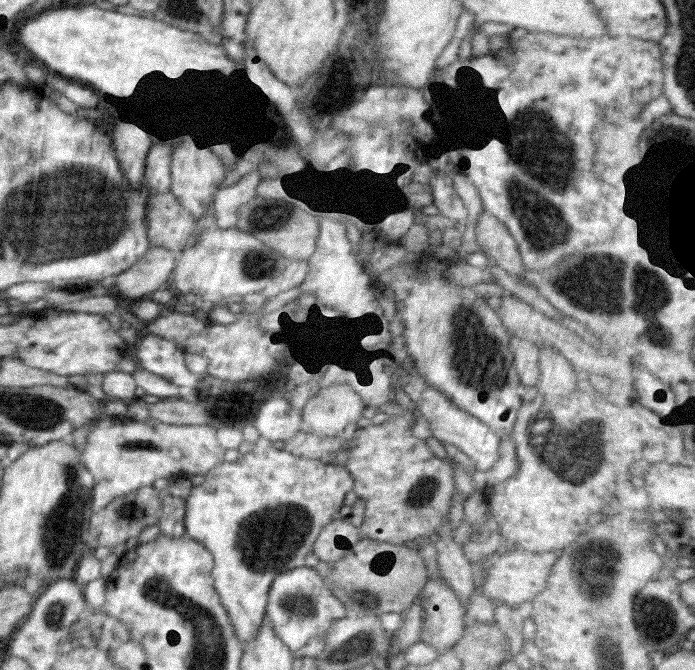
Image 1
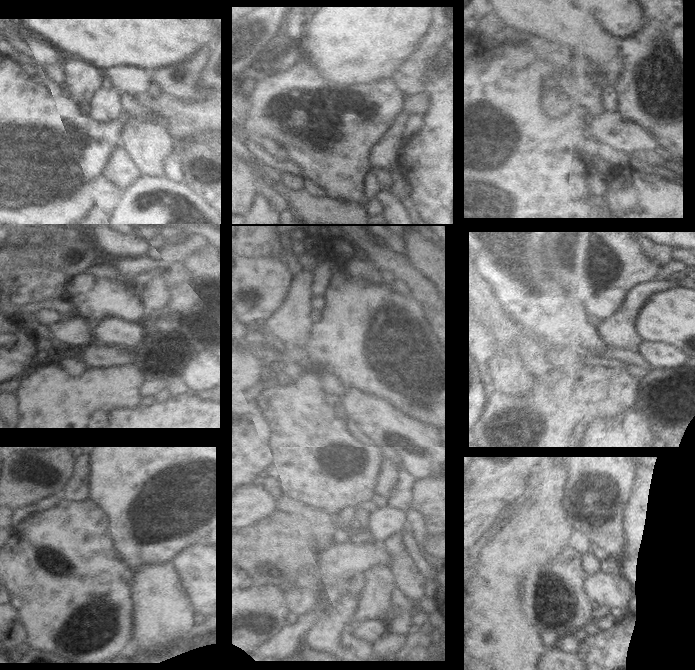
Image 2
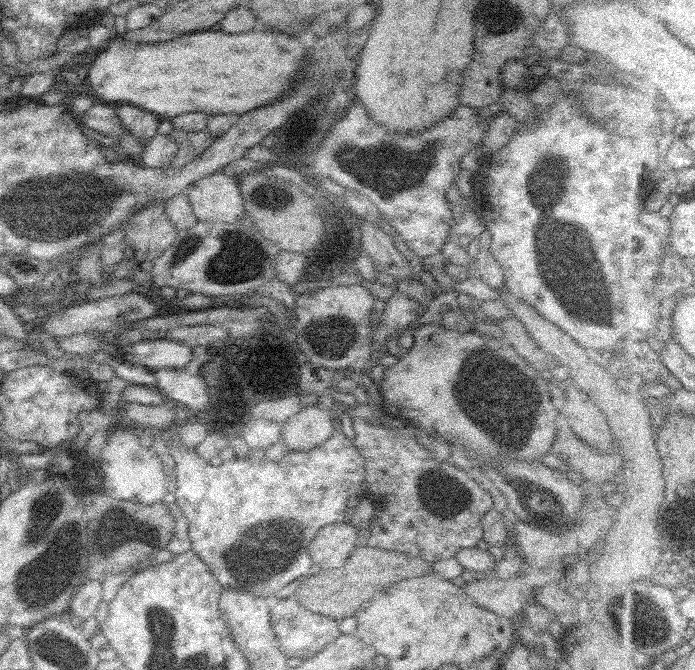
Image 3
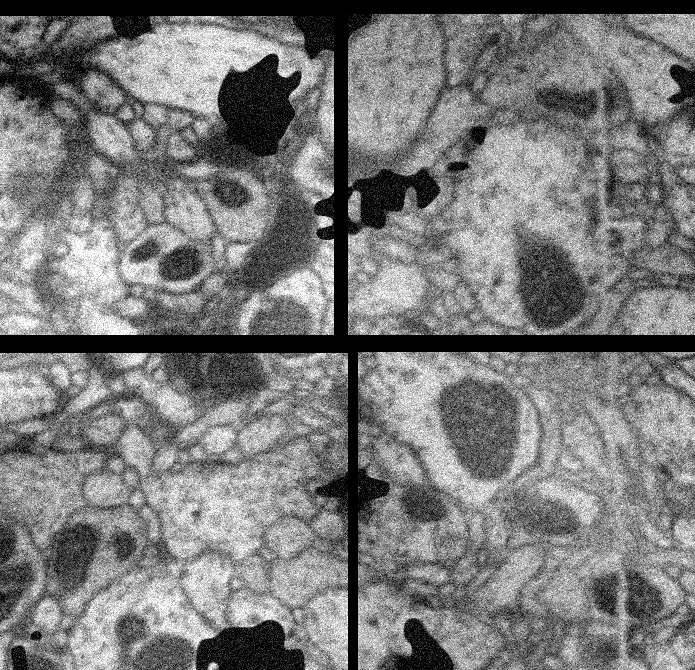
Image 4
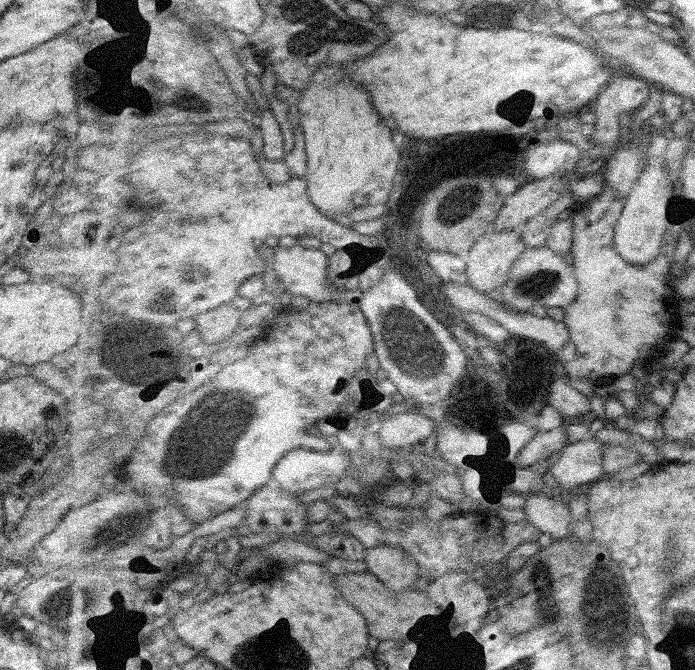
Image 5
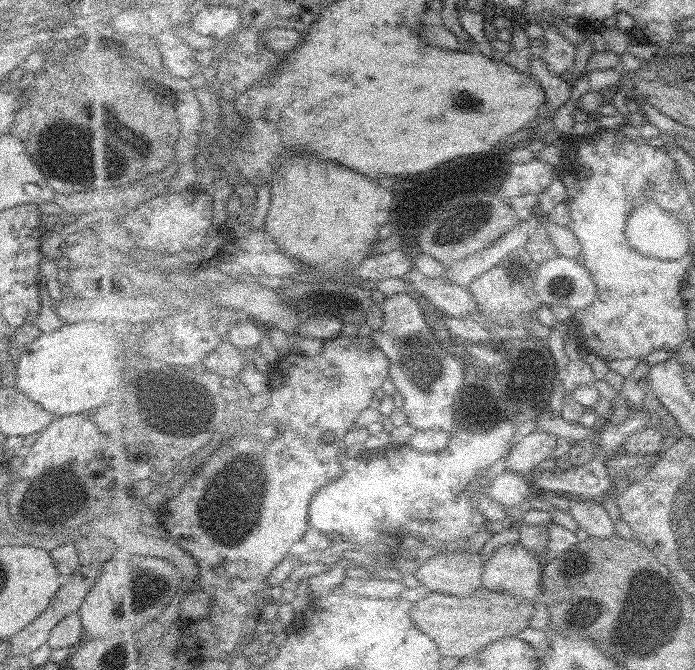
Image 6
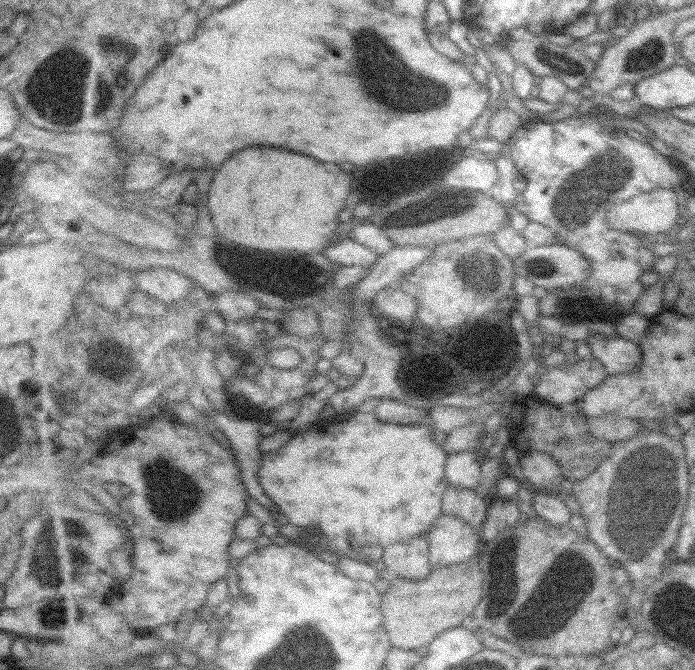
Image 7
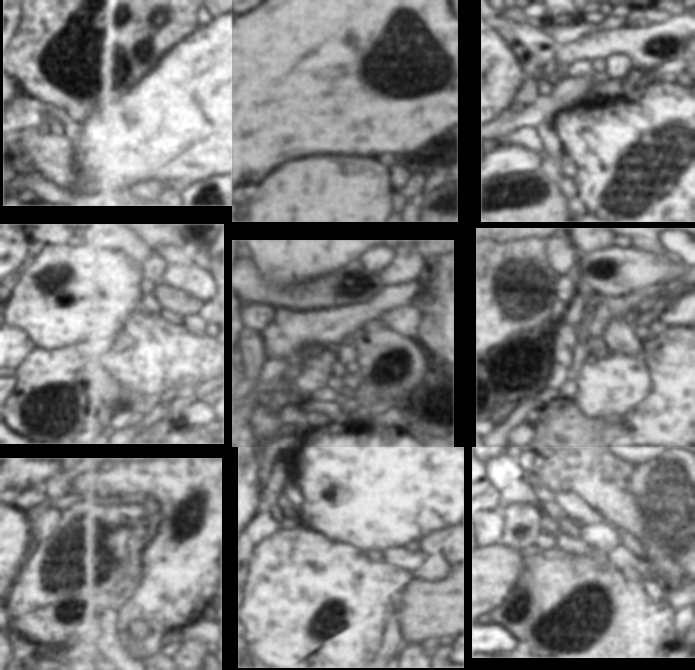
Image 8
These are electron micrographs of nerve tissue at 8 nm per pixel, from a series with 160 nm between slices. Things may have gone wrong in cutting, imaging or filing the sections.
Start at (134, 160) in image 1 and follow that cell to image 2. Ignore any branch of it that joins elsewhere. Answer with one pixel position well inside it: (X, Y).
(82, 79)

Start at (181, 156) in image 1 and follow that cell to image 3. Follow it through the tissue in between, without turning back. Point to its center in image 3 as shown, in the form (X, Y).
(216, 199)

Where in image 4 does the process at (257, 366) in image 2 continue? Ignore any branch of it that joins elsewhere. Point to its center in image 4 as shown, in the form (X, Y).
(258, 436)

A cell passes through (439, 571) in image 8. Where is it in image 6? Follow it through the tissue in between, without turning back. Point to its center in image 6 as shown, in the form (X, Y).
(459, 574)

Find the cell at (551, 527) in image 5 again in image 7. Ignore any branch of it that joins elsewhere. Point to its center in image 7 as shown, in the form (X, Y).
(550, 507)

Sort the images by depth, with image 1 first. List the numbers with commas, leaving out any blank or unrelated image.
1, 2, 3, 4, 5, 6, 7, 8

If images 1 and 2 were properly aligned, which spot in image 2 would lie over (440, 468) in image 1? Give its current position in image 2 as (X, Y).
(359, 444)

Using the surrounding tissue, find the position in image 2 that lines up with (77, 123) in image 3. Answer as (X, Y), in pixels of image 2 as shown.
(38, 81)

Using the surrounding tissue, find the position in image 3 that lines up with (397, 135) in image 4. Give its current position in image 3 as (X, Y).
(425, 144)

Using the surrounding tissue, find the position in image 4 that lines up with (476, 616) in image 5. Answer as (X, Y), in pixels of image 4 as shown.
(190, 573)

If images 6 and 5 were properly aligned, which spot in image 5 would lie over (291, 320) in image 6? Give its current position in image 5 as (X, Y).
(296, 279)

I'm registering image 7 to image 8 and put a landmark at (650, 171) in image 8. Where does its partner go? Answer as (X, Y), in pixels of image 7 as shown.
(595, 180)

